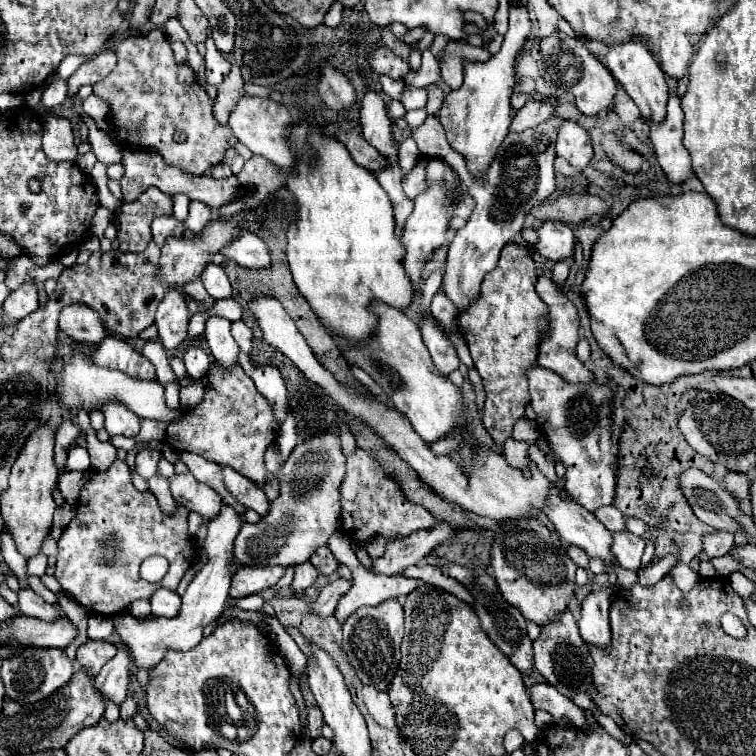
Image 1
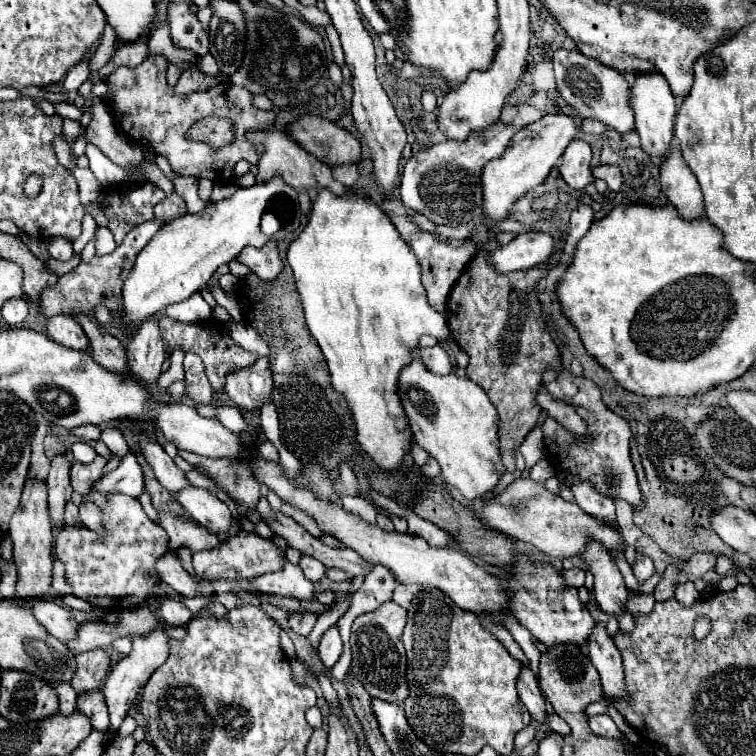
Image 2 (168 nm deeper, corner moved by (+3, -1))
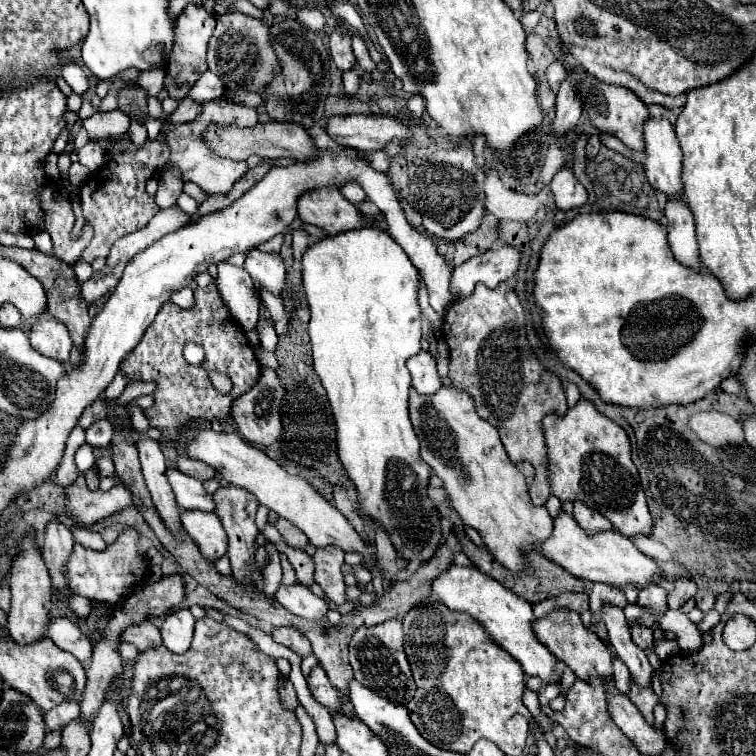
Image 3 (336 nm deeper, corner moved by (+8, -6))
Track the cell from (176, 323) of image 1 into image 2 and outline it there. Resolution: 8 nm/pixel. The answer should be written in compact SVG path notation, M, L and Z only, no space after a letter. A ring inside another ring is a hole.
M154 314L142 322L128 346L130 370L144 386L152 384L160 376L160 366L170 352L166 340L160 334L160 318L162 314Z

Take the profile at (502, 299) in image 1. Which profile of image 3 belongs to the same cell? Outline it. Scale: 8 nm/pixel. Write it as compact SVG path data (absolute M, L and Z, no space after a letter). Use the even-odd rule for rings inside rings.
M501 283L495 289L477 285L469 299L453 301L443 319L443 339L449 345L449 373L455 389L467 391L481 419L497 427L513 463L529 461L535 467L533 505L545 505L551 495L547 477L547 445L541 421L545 415L565 415L567 401L561 381L545 371L533 353L525 351L525 315L515 291Z

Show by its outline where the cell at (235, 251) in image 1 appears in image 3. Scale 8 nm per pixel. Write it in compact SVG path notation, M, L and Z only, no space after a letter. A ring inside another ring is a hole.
M253 249L245 261L245 271L251 275L255 287L281 295L285 289L285 263L277 253L261 253Z

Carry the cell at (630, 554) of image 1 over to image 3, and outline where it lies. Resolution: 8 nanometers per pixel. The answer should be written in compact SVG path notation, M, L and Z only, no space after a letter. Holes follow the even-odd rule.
M645 587L645 591L639 591L639 605L653 615L665 611L667 607L665 599L667 599L667 591L663 587Z

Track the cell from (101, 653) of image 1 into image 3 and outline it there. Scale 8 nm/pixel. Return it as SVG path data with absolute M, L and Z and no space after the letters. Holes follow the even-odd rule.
M61 703L61 707L55 707L53 711L47 711L43 715L47 733L51 733L51 731L63 731L63 727L69 721L77 719L77 711L79 711L79 703Z

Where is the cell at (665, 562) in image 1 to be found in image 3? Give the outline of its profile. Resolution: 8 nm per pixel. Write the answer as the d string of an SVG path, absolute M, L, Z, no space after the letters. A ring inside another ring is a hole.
M633 625L631 627L631 637L633 637L635 645L639 645L643 649L651 649L651 645L653 645L653 631L649 627Z

